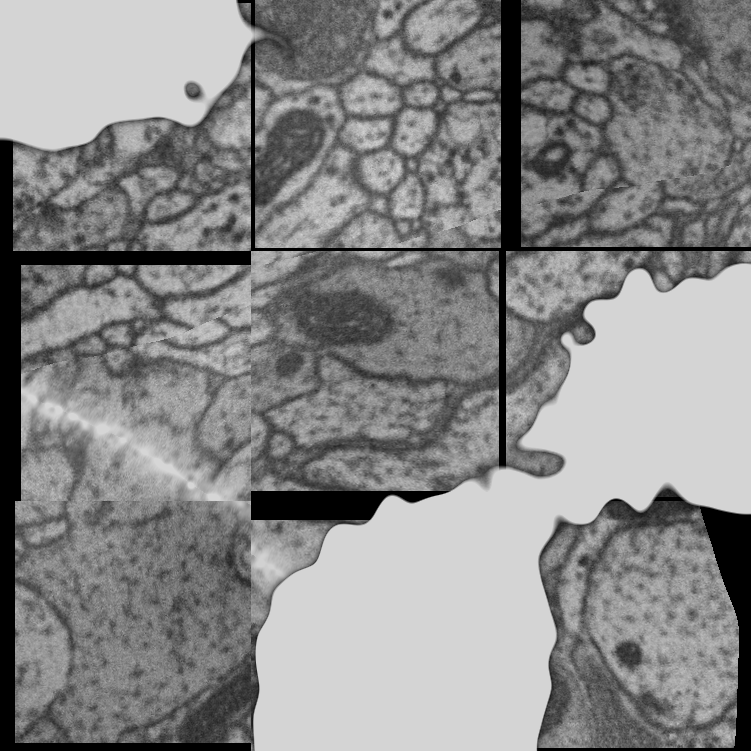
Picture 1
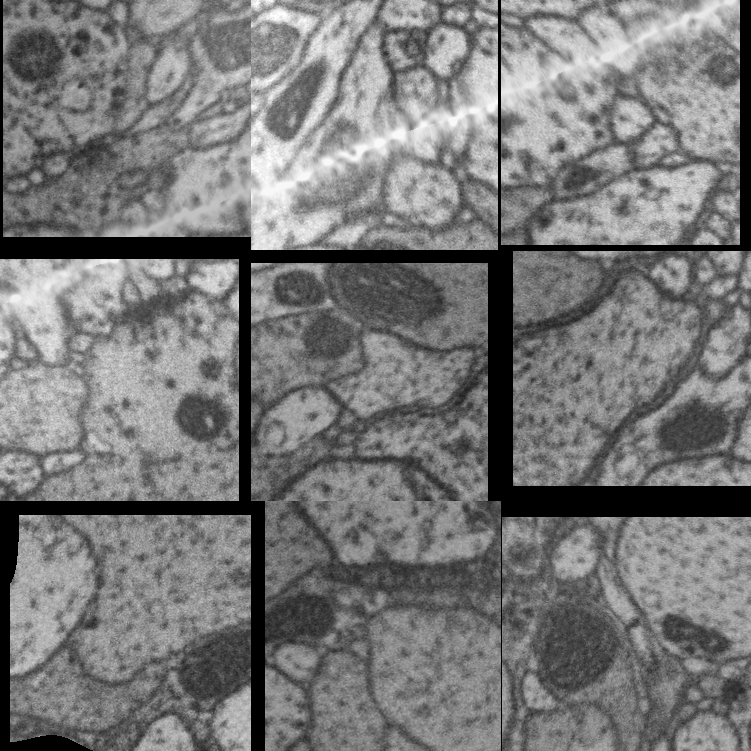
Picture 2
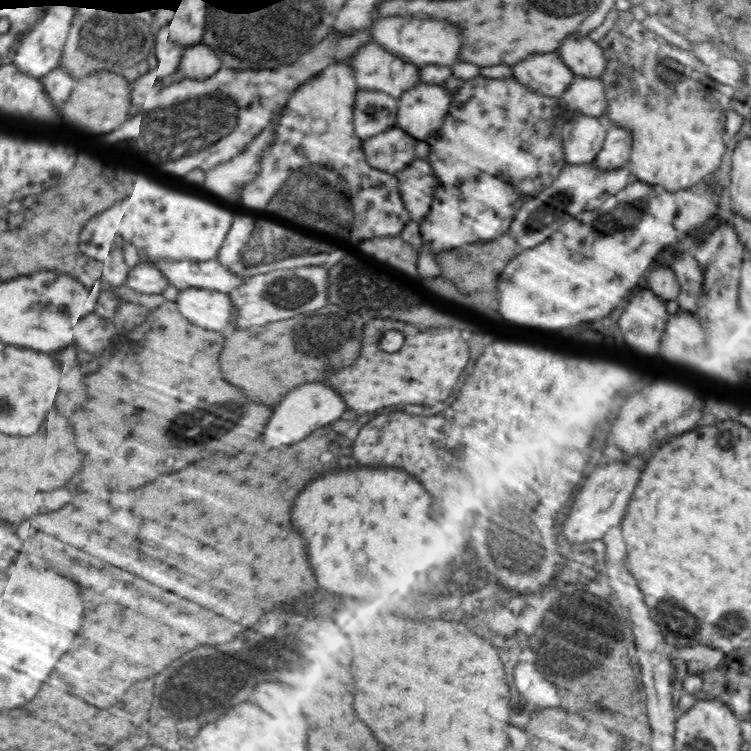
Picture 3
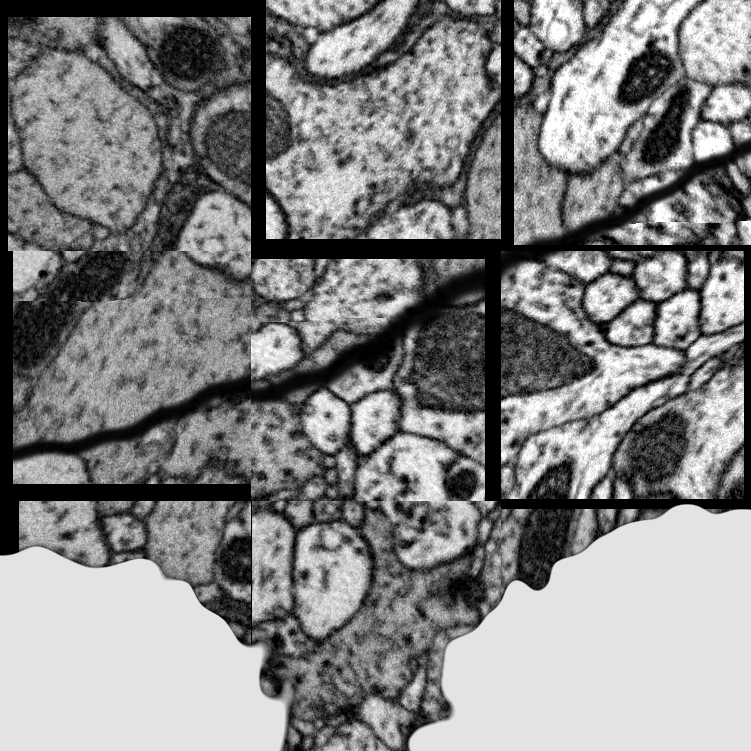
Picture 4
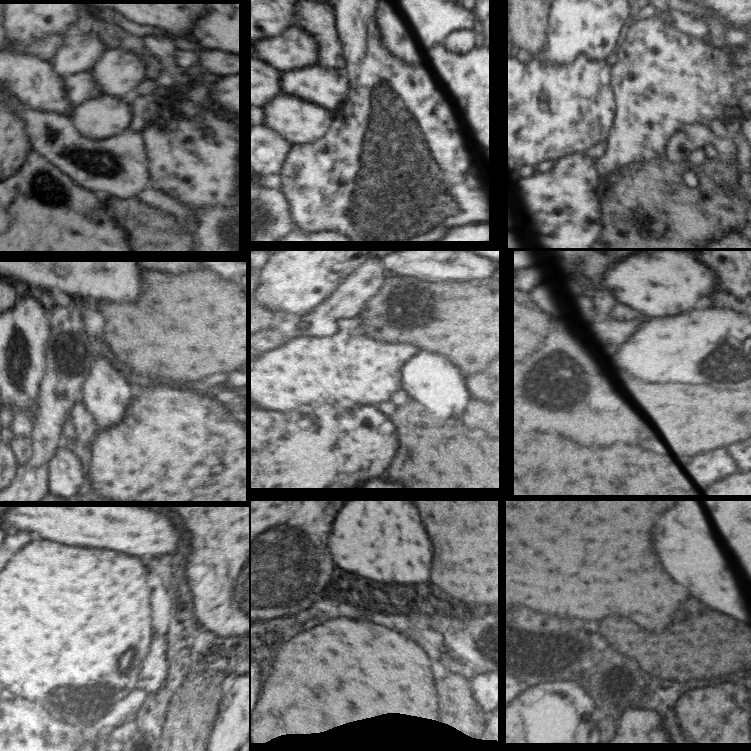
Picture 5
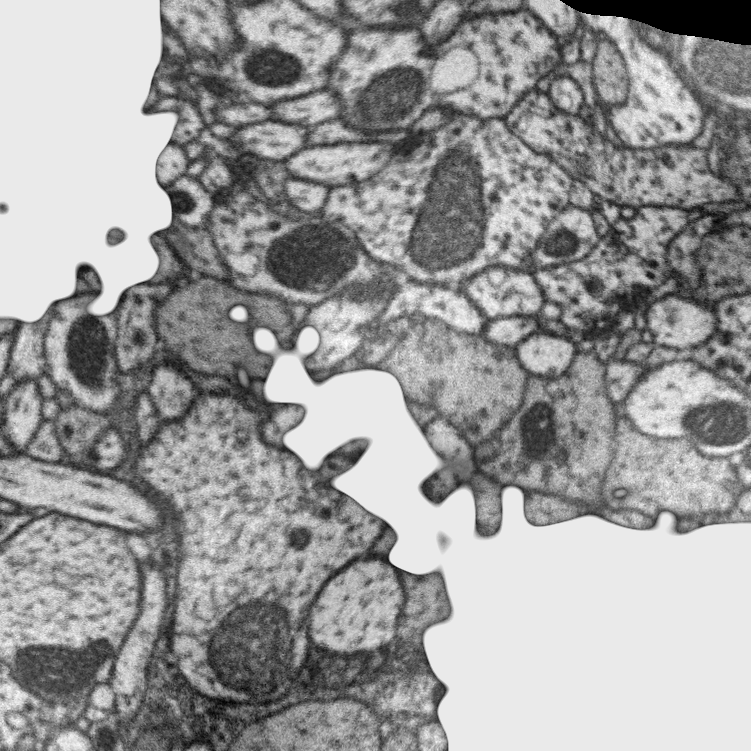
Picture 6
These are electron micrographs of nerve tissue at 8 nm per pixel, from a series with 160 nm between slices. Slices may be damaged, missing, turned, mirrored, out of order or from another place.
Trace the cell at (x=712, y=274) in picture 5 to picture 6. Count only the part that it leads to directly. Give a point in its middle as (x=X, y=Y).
(x=679, y=324)

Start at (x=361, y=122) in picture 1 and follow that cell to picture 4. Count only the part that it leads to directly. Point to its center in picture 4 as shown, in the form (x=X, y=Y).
(x=630, y=328)

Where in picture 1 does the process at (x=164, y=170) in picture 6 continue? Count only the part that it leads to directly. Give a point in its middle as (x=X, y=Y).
(x=605, y=172)

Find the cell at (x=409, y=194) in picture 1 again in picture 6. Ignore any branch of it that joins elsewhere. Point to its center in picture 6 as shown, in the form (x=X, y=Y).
(x=307, y=196)

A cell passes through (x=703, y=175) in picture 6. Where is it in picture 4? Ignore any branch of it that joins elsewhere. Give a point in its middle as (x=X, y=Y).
(x=531, y=573)

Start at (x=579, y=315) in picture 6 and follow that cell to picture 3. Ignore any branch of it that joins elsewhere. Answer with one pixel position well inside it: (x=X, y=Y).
(x=165, y=215)

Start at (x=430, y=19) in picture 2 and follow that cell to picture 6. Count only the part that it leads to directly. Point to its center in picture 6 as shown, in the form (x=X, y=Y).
(x=312, y=110)

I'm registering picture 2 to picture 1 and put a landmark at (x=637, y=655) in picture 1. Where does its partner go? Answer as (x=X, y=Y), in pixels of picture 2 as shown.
(x=671, y=587)

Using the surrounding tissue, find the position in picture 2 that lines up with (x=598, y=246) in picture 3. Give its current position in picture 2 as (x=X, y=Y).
(x=658, y=206)

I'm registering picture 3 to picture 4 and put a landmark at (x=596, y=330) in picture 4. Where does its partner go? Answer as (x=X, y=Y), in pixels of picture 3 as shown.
(x=367, y=144)

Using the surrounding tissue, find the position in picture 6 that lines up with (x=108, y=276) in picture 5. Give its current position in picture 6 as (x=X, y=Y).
(x=179, y=283)

